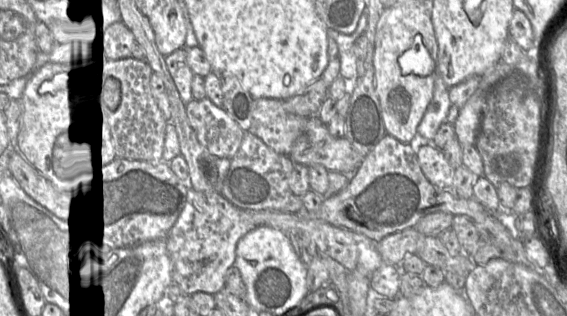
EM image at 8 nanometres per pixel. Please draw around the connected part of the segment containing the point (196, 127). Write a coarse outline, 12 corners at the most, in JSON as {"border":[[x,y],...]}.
{"border":[[207,97],[186,105],[198,141],[217,158],[237,153],[244,131]]}

